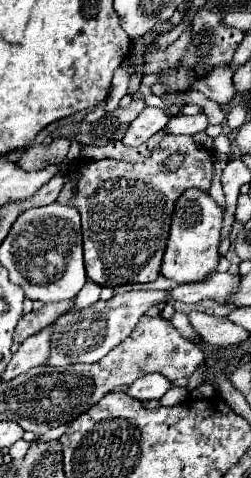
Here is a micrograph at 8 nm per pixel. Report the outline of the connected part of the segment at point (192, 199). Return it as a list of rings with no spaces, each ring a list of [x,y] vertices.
[[[185,190],[185,194],[181,194],[181,198],[175,202],[167,248],[161,262],[161,274],[169,280],[175,280],[177,284],[189,284],[207,278],[219,262],[221,222],[223,210],[209,194],[205,194],[205,190]]]

